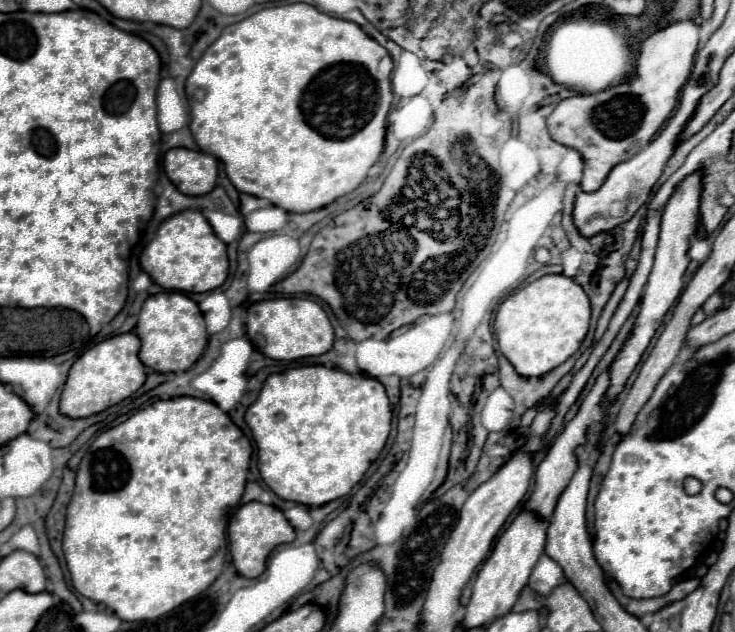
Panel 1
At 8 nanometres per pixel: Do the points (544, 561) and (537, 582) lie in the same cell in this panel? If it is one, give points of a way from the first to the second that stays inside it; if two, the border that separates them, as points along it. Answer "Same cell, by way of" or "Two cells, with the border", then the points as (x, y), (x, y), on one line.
Same cell, by way of (540, 572)

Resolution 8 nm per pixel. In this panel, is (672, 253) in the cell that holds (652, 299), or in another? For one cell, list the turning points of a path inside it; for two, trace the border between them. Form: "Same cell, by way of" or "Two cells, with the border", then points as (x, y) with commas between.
Same cell, by way of (659, 274)

